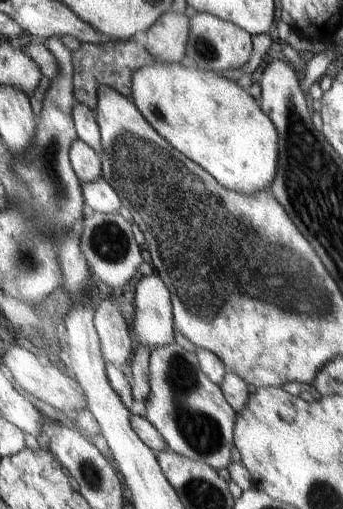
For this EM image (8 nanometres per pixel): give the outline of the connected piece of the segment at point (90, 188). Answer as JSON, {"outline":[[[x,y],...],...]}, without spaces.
{"outline":[[[96,179],[92,183],[80,181],[82,187],[82,197],[85,199],[85,204],[91,207],[94,212],[110,214],[120,211],[122,201],[116,195],[116,191],[108,185],[108,181],[104,179]]]}

